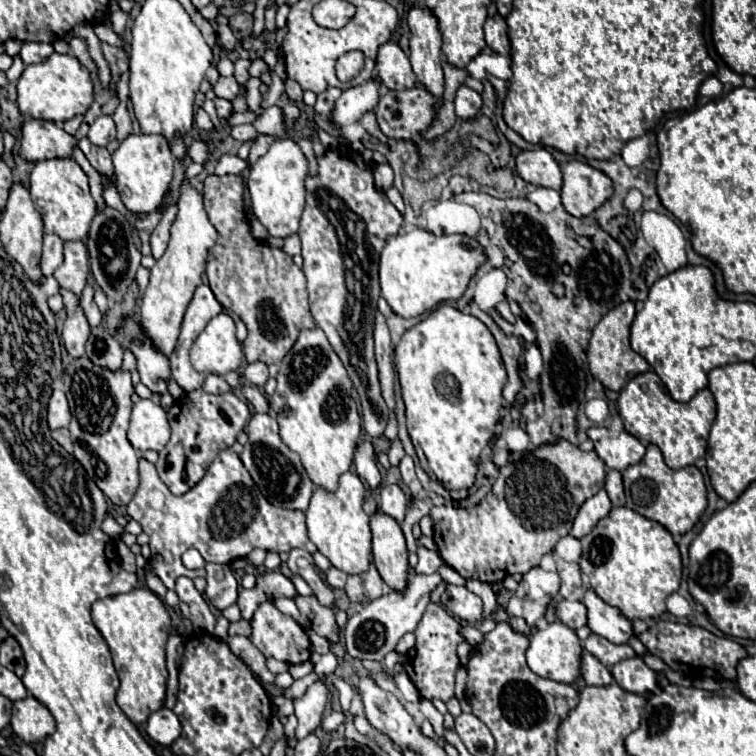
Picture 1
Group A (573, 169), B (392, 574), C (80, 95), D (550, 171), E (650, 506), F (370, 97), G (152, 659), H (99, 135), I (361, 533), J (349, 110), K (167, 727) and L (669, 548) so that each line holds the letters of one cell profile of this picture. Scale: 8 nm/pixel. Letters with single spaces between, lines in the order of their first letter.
A
B
C
D
E
F J
G
H
I
K
L

